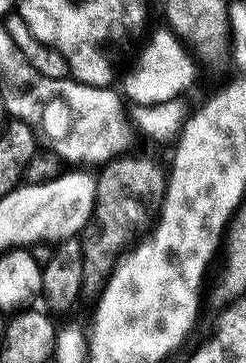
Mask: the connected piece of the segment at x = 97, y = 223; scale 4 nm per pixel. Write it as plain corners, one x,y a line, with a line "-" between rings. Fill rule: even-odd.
127,157
113,159
94,175
95,207
91,213
91,221
83,229
81,241
85,275
89,276
90,281
92,278
96,284
107,281
116,262
128,249
127,242
136,241
135,233
142,228
143,221
147,218
147,209
163,201
164,169
162,171
158,164
149,158

